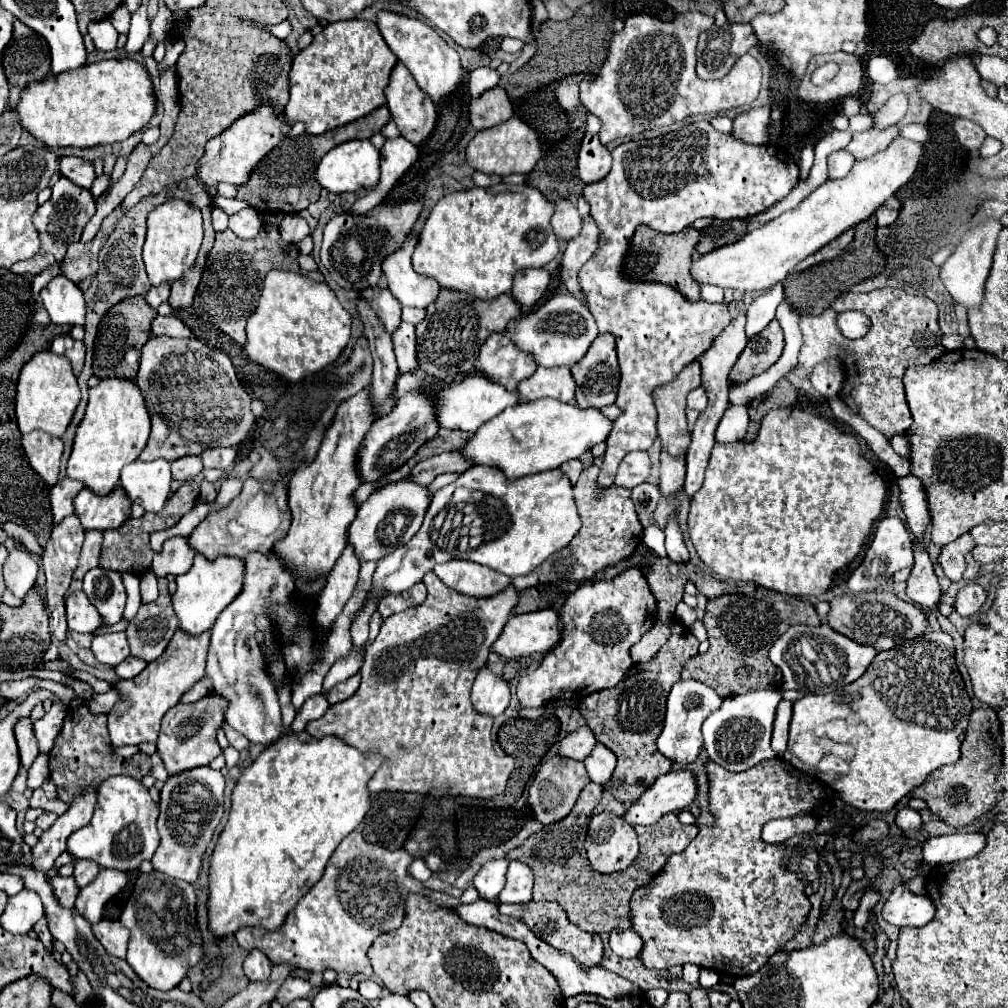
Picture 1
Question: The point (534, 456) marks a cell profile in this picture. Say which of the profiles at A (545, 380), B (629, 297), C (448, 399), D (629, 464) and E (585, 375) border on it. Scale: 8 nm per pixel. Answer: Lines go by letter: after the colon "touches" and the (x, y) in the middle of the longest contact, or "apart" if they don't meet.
A: touches (547, 397)
B: touches (609, 431)
C: touches (496, 414)
D: apart
E: touches (587, 407)

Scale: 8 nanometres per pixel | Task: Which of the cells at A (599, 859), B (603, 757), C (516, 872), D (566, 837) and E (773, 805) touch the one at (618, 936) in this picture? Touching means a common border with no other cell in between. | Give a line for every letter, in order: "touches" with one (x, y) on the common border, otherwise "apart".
A: apart
B: apart
C: apart
D: touches (620, 929)
E: touches (641, 940)

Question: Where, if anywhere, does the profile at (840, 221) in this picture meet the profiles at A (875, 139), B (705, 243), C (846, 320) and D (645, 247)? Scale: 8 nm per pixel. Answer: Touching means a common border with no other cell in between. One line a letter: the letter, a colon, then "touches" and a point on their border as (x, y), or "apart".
A: touches (877, 151)
B: touches (726, 244)
C: apart
D: touches (692, 276)

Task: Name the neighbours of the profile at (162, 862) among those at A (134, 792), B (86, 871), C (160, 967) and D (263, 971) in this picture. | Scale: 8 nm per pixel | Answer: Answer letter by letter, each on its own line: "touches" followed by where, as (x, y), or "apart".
A: touches (158, 832)
B: apart
C: touches (173, 878)
D: apart

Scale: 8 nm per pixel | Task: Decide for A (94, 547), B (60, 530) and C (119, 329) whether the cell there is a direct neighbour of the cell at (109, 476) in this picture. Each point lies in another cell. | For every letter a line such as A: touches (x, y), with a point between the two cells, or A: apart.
A: apart
B: apart
C: touches (118, 377)

